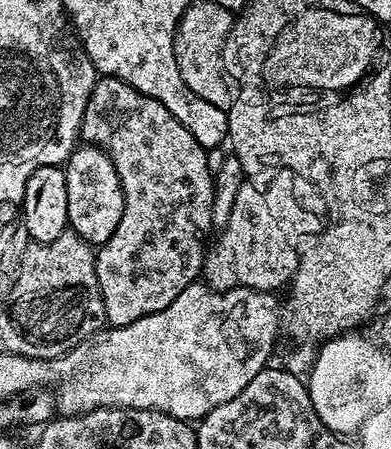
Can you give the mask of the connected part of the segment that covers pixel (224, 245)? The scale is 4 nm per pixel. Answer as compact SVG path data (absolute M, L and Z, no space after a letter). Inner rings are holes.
M239 187L231 217L216 237L208 246L205 255L204 284L218 291L226 289L278 291L277 289L284 290L290 284L288 275L293 271L293 253L286 244L280 220L270 209L267 200L258 192L254 192L253 188Z

